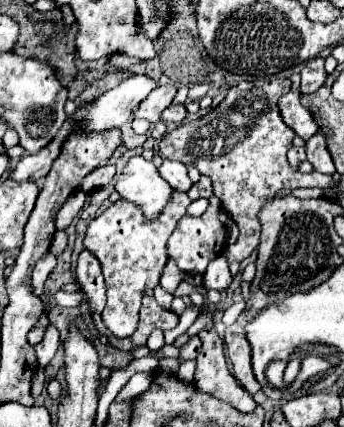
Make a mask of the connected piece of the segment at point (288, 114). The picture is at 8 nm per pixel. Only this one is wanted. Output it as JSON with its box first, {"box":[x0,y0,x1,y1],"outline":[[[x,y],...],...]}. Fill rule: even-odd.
{"box":[277,92,317,140],"outline":[[[289,92],[285,96],[279,98],[277,108],[281,112],[283,122],[303,140],[309,140],[315,132],[317,132],[317,124],[313,122],[313,116],[309,114],[309,110],[305,110],[299,102],[301,92]]]}

